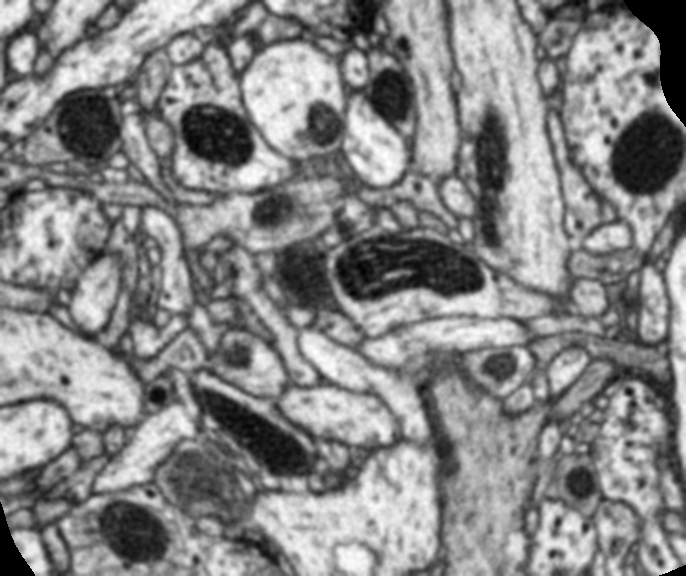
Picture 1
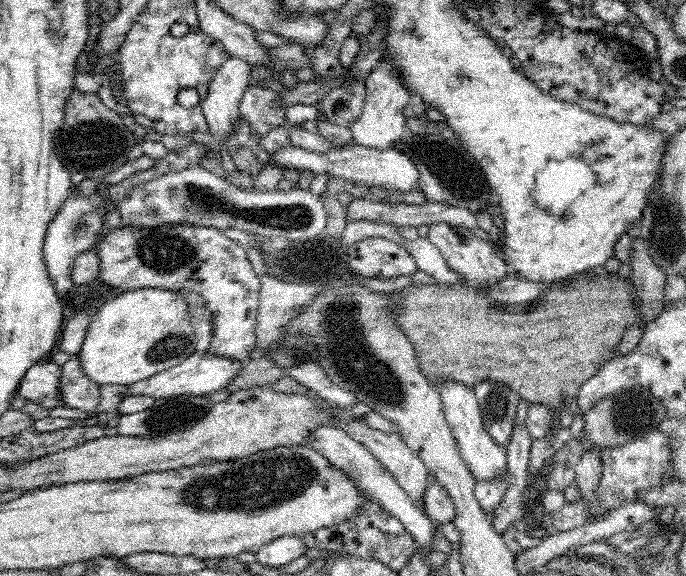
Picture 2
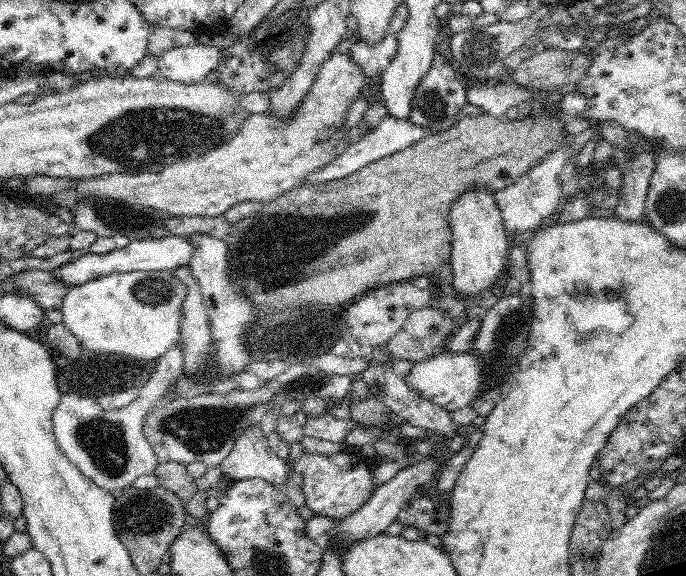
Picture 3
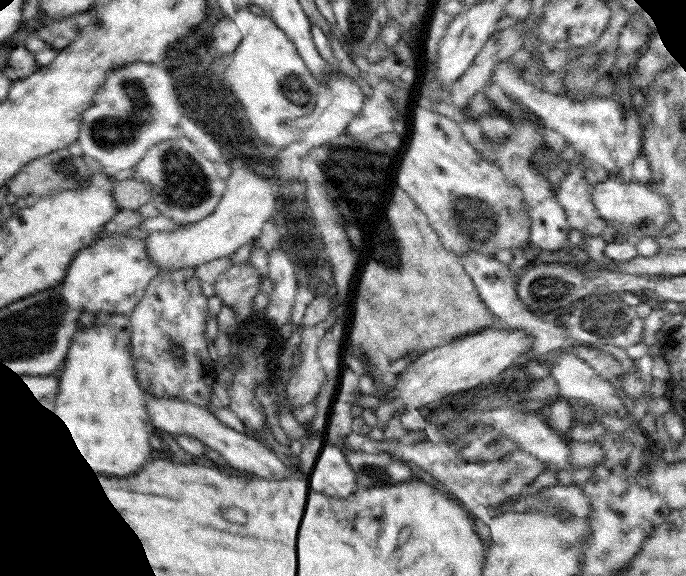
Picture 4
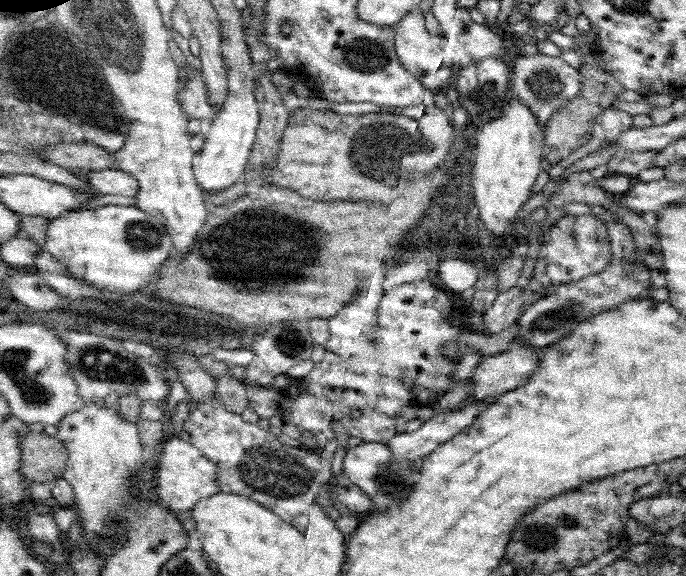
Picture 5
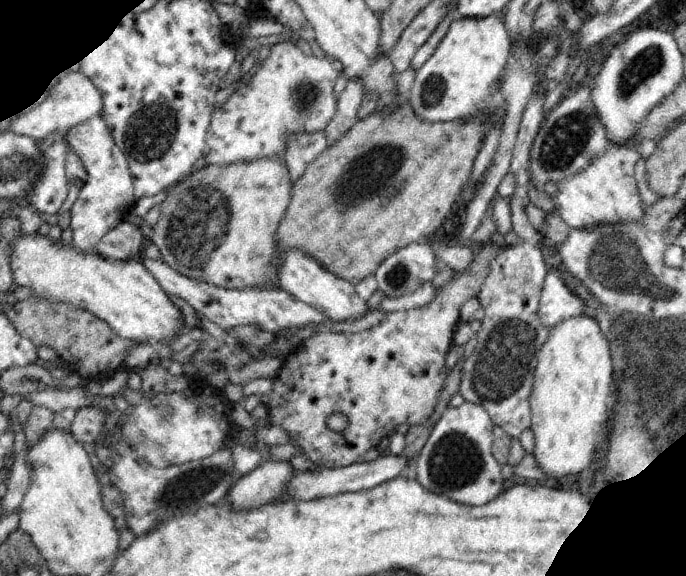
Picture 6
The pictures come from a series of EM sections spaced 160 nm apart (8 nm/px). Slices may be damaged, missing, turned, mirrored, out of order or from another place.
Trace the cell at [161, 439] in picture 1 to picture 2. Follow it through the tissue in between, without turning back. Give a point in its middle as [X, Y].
[384, 124]

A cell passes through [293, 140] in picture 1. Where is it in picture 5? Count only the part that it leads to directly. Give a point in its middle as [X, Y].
[116, 249]

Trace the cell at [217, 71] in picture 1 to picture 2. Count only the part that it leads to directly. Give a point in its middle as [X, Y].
[185, 257]

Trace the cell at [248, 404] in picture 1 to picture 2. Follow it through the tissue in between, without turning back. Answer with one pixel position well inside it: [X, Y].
[449, 173]

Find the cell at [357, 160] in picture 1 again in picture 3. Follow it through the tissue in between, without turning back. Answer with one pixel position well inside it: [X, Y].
[164, 254]

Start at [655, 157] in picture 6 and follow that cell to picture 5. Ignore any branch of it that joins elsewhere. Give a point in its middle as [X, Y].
[44, 460]

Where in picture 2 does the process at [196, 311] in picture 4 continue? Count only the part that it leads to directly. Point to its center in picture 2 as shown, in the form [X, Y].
[261, 108]

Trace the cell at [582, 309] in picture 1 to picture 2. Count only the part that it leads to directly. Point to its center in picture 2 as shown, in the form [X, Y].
[439, 505]

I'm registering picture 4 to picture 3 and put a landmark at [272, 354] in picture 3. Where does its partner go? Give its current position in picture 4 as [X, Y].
[293, 248]

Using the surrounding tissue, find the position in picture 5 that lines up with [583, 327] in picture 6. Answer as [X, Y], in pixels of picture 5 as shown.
[195, 502]

